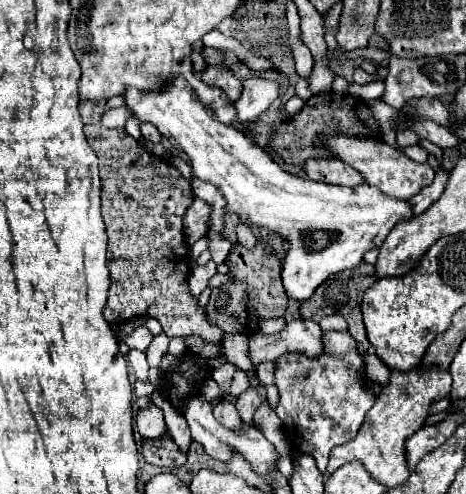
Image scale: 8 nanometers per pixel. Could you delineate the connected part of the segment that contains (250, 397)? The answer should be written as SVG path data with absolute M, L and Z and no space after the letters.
M249 387L247 391L243 391L235 403L239 415L243 421L253 421L253 411L265 401L265 387Z

